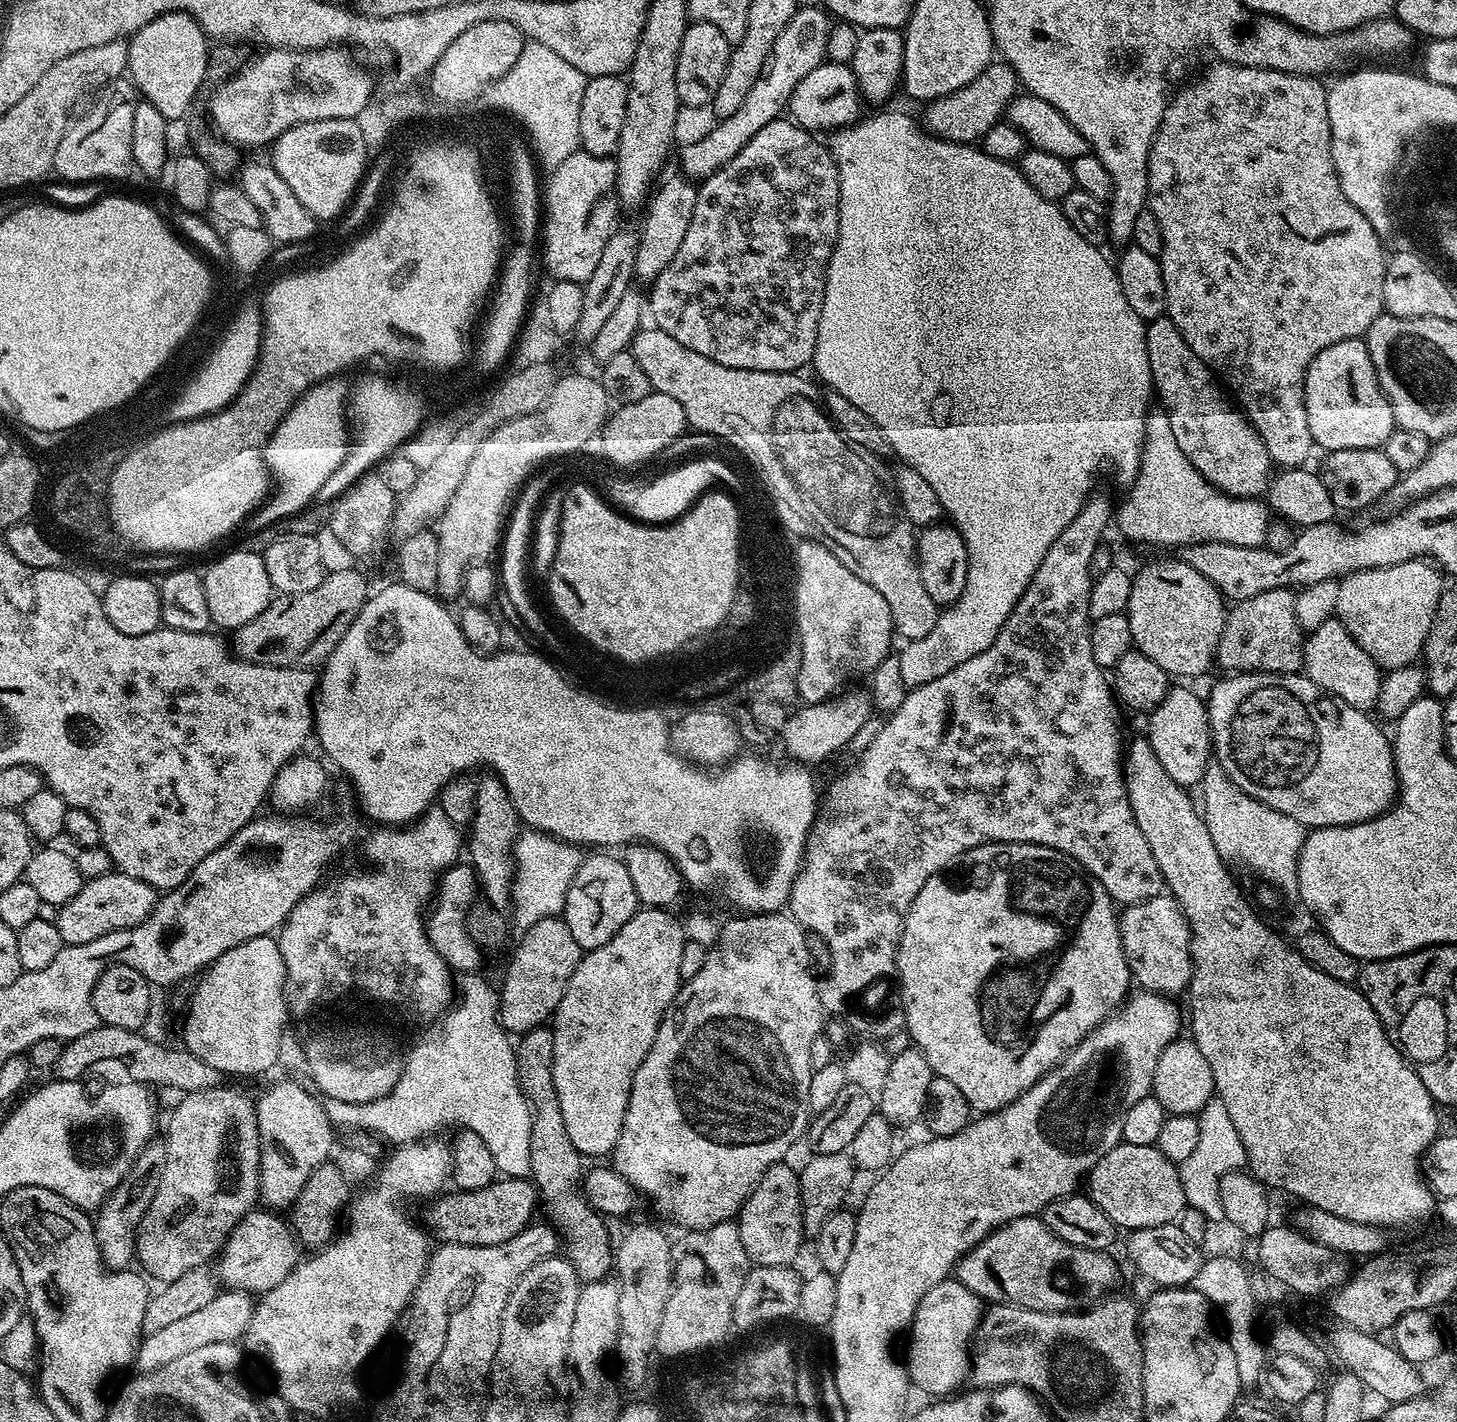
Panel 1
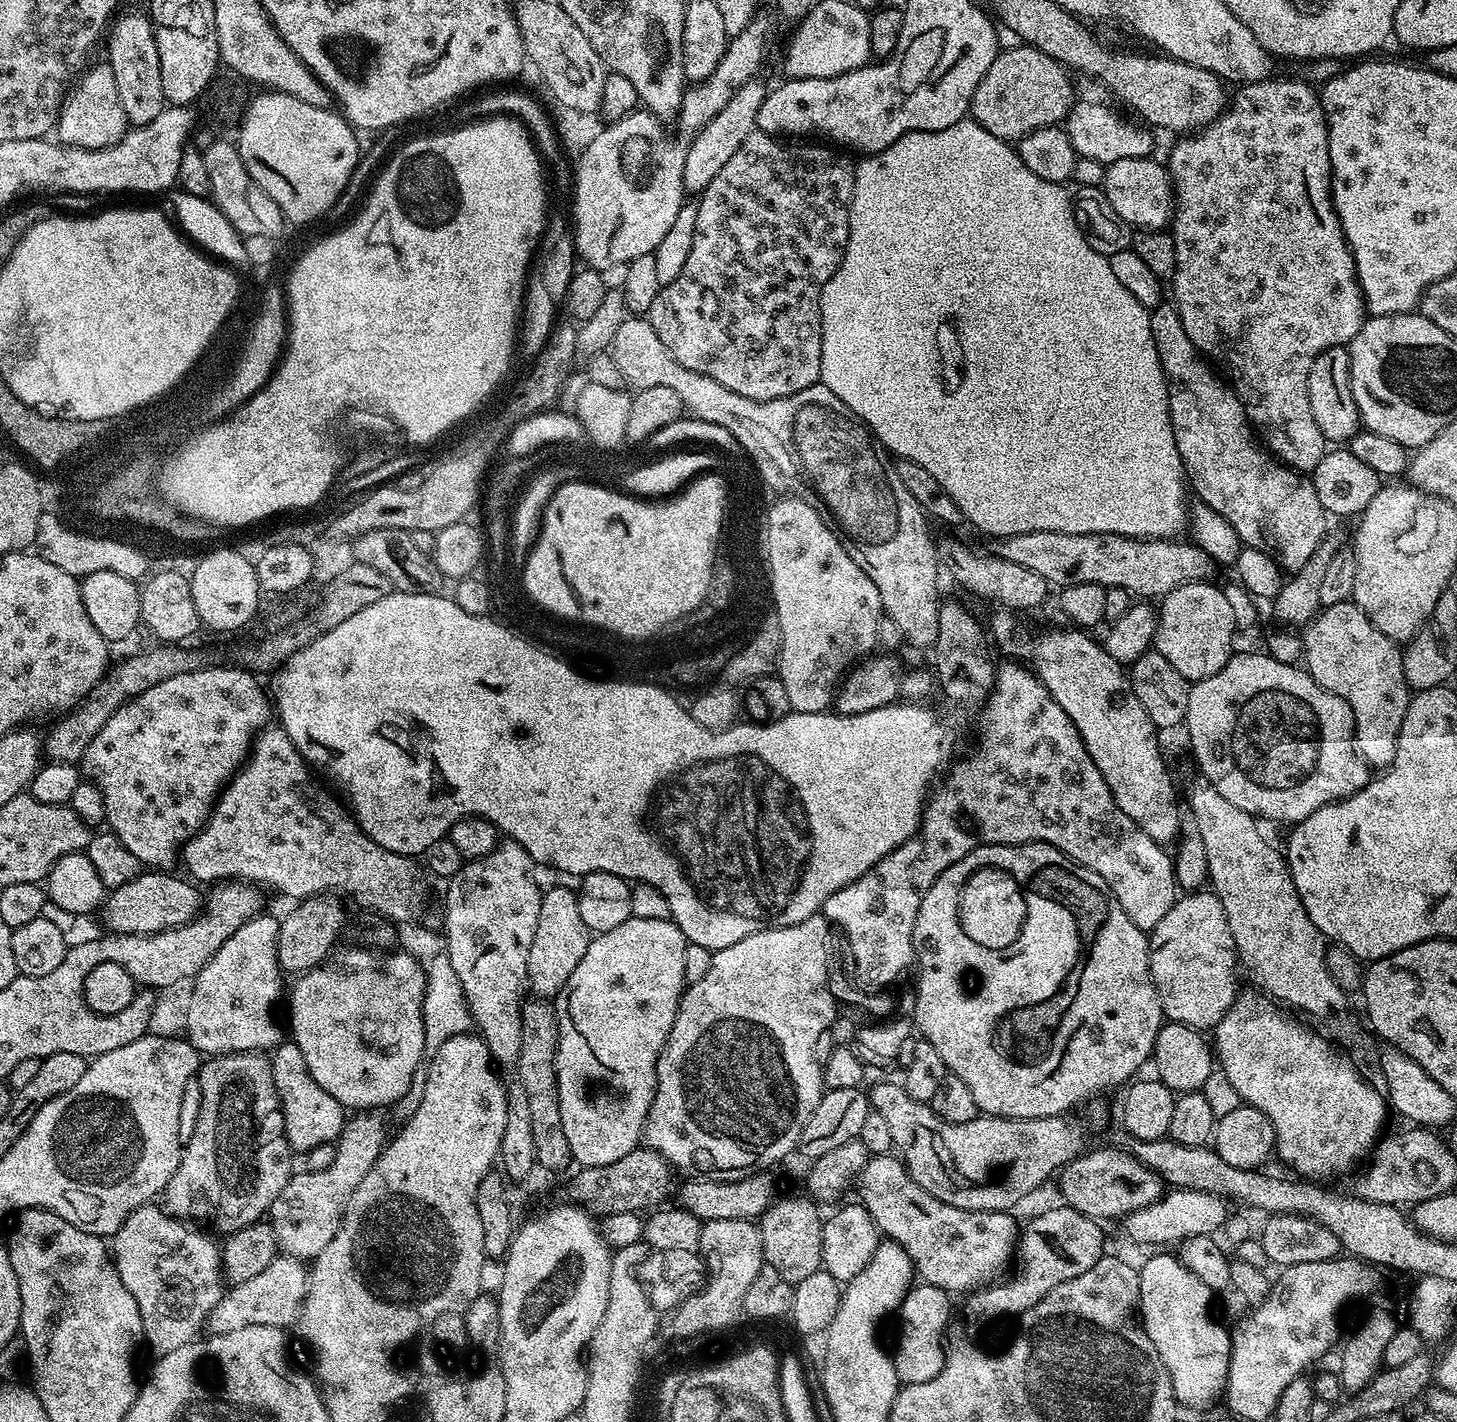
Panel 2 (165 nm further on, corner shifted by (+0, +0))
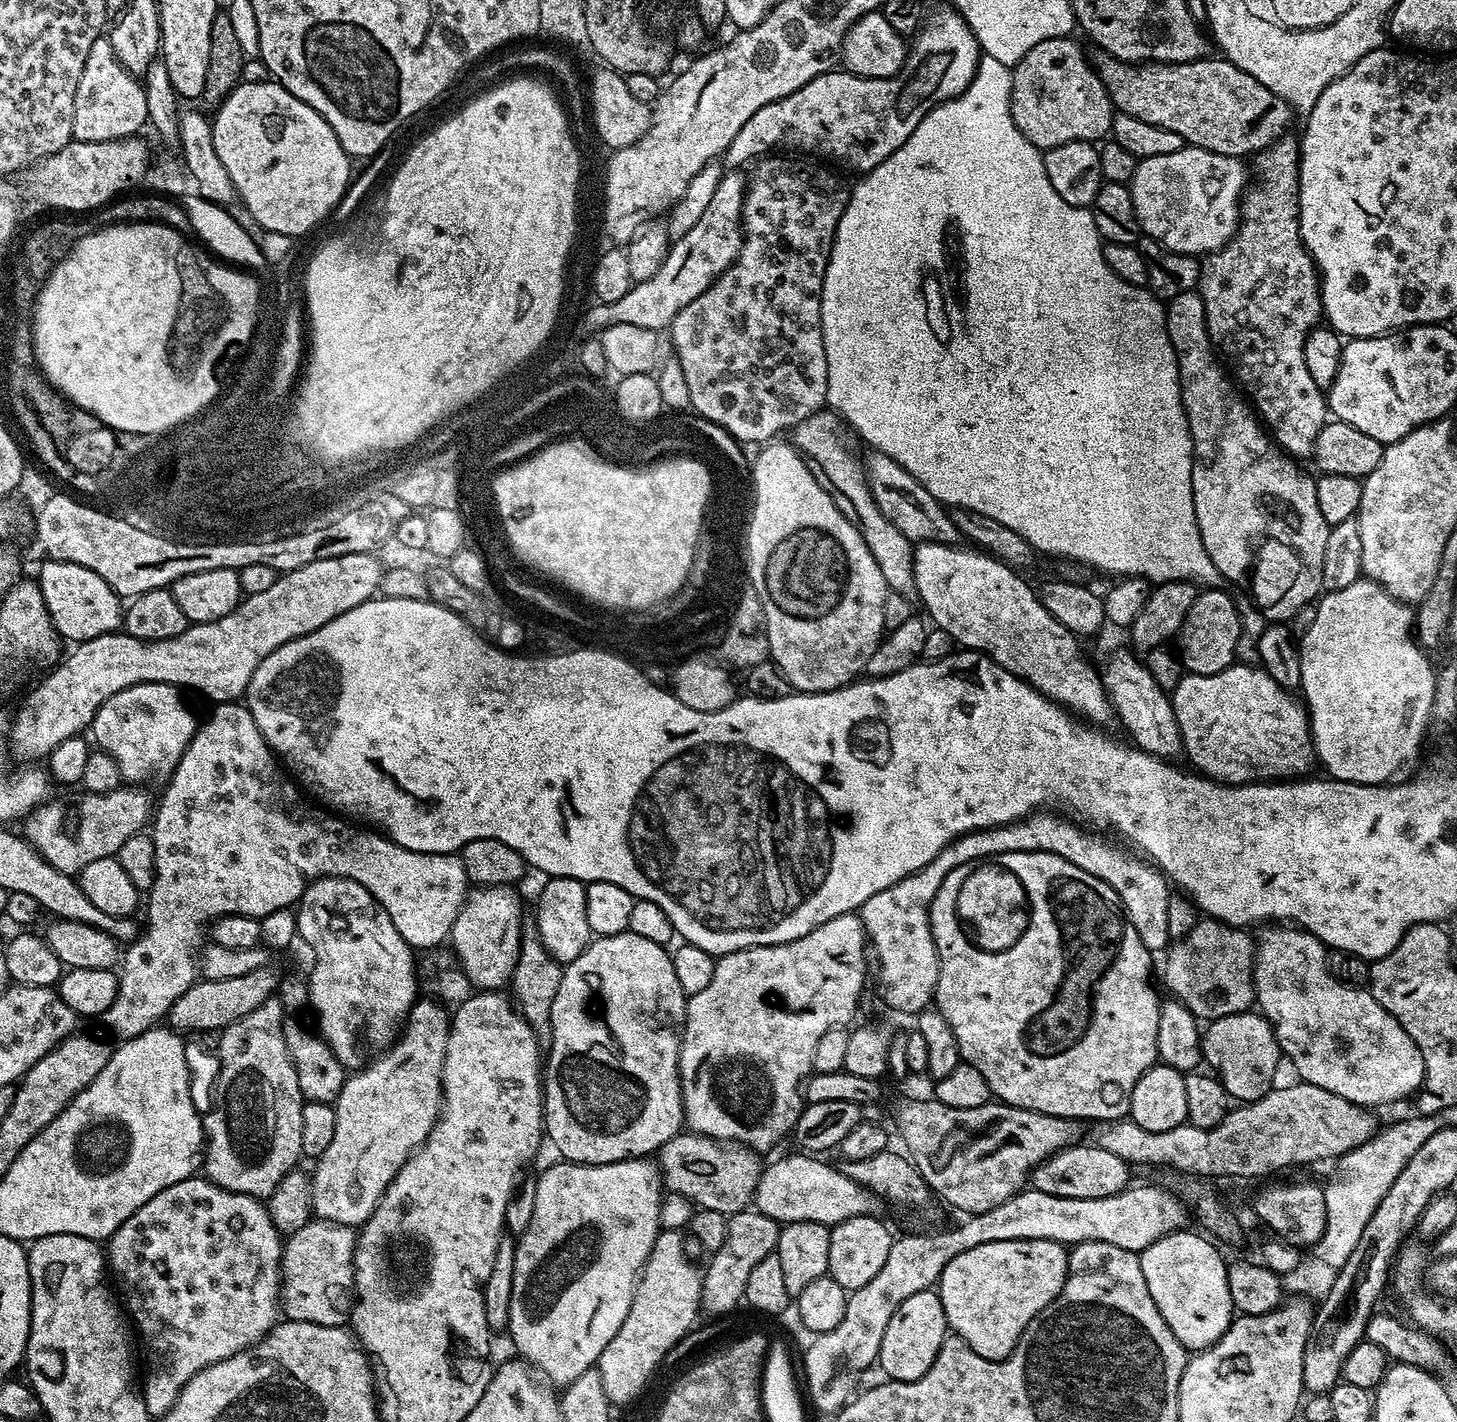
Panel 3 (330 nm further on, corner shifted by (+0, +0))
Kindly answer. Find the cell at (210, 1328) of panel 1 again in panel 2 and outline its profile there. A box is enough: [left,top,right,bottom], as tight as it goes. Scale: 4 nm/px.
[207,1254,309,1336]

